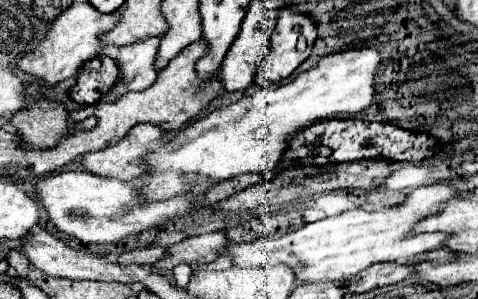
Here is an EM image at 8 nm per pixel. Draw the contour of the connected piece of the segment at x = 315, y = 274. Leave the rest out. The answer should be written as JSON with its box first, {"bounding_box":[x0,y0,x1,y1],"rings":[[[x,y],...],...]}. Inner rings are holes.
{"bounding_box":[221,183,457,283],"rings":[[[447,183],[417,187],[403,205],[387,209],[387,211],[363,211],[353,209],[345,211],[337,217],[329,217],[323,221],[307,223],[301,229],[287,233],[279,239],[259,237],[249,243],[225,245],[221,255],[231,257],[235,267],[265,267],[283,263],[293,269],[295,277],[301,283],[329,283],[341,281],[345,277],[353,277],[359,271],[367,269],[375,263],[403,263],[419,253],[439,249],[443,245],[443,233],[425,233],[417,237],[405,237],[409,229],[415,225],[415,211],[427,211],[431,205],[441,205],[457,197],[455,187]]]}

